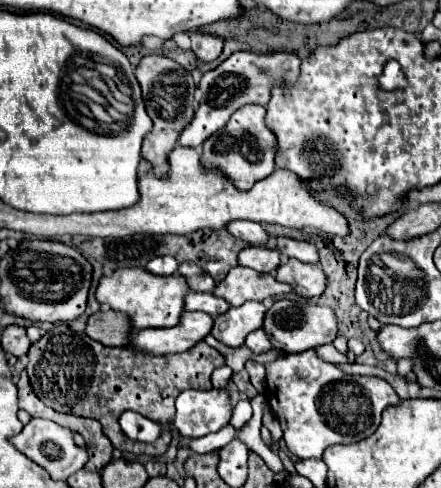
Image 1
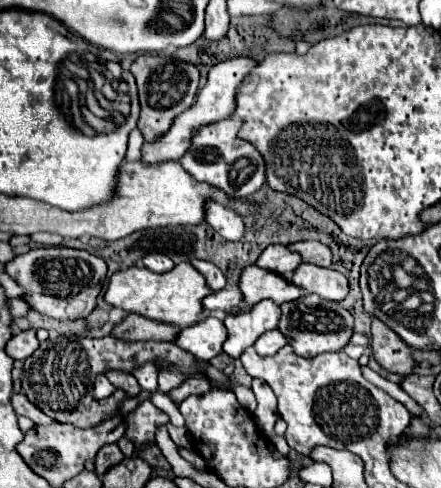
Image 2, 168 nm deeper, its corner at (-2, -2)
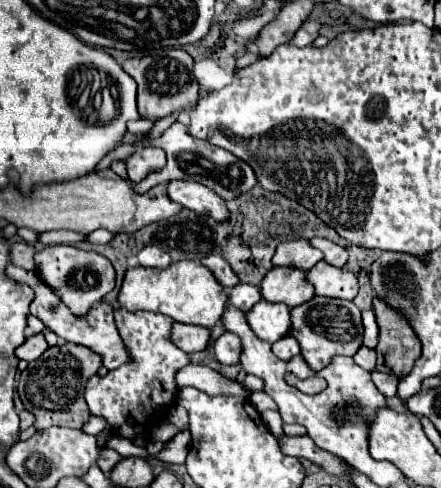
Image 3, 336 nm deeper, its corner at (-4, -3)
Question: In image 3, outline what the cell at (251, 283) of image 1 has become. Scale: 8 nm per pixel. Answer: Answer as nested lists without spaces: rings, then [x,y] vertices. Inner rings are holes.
[[[274,267],[260,285],[262,295],[270,303],[286,303],[288,307],[302,305],[314,297],[314,287],[306,281],[304,269]]]

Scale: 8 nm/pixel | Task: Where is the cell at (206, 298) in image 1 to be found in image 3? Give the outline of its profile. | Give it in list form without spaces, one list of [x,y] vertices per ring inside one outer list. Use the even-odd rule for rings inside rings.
[[[240,283],[240,285],[236,285],[236,287],[230,291],[228,303],[230,303],[230,305],[236,305],[236,307],[242,309],[242,311],[248,311],[248,309],[252,309],[260,299],[262,299],[262,293],[260,293],[260,287],[258,287],[258,285]]]

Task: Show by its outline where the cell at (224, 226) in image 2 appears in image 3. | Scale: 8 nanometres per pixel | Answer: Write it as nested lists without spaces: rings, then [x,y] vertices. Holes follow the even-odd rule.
[[[168,181],[168,197],[180,203],[186,209],[192,209],[200,215],[210,215],[216,221],[224,221],[228,217],[228,209],[222,197],[218,197],[212,189],[192,183],[192,181]]]

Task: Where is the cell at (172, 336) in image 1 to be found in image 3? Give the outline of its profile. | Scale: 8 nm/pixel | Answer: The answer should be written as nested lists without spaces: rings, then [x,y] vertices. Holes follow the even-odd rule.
[[[222,333],[216,341],[214,341],[214,353],[218,357],[220,363],[224,365],[236,365],[240,363],[240,349],[242,349],[242,341],[240,337],[236,337],[234,333]]]

